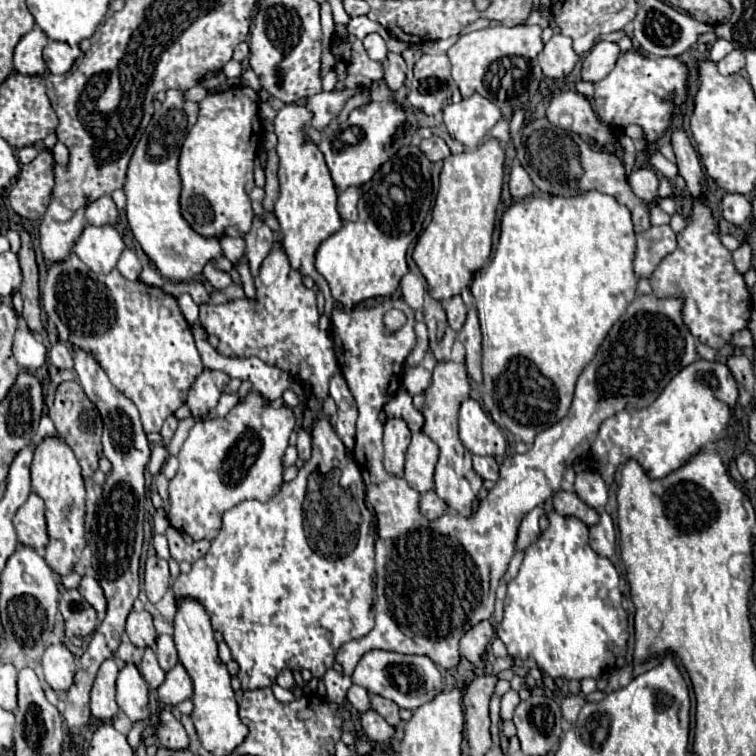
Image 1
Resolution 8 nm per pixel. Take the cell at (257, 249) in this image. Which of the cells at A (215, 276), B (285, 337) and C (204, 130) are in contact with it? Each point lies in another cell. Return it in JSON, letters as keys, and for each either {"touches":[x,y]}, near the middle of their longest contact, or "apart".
{"A":"apart","B":{"touches":[265,256]},"C":{"touches":[249,227]}}

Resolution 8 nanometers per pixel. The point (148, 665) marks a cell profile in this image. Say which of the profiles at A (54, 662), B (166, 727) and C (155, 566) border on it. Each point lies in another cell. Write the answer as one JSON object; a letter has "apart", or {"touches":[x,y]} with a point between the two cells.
{"A":"apart","B":"apart","C":"apart"}

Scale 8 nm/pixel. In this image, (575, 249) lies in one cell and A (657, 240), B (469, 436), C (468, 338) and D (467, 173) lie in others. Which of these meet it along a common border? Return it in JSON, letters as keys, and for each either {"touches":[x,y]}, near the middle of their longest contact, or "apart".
{"A":{"touches":[634,256]},"B":{"touches":[490,416]},"C":{"touches":[481,340]},"D":{"touches":[479,270]}}

